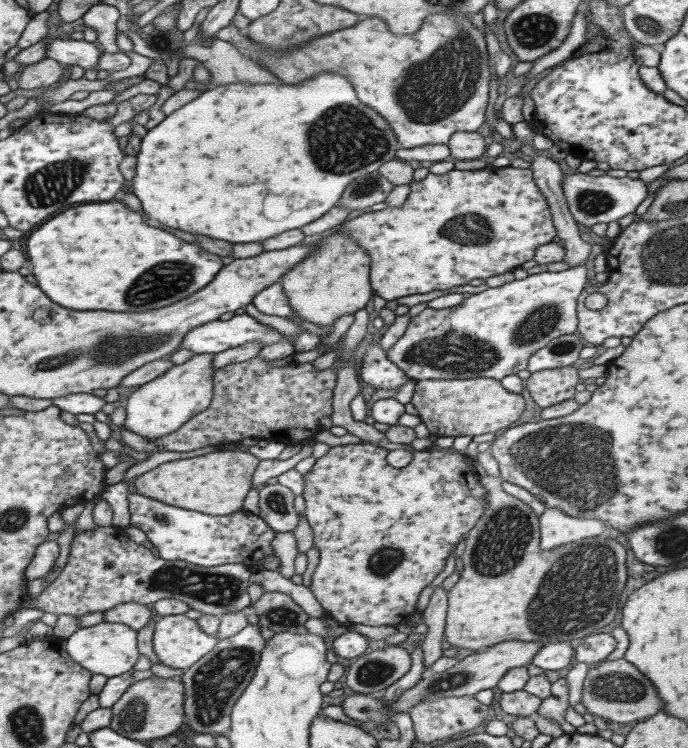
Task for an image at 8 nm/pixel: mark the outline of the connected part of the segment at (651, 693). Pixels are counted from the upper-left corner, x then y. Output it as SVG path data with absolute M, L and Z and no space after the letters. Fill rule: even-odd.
M604 659L589 665L581 686L580 702L589 714L600 716L606 722L616 721L623 724L631 720L642 721L662 708L662 702L656 695L651 681L625 659Z

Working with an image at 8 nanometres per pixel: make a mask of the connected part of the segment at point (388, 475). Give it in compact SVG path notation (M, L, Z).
M358 443L330 447L323 456L315 459L315 464L303 476L303 500L305 501L305 518L312 532L312 544L319 552L317 565L311 577L310 591L315 600L324 609L325 615L335 620L339 625L351 626L365 624L367 626L397 626L401 620L410 619L417 613L419 593L429 585L445 566L445 560L454 551L457 543L465 538L475 522L485 513L485 490L475 474L476 466L463 452L428 449L421 455L415 454L404 468L391 468L385 462L387 449L377 447L373 443Z

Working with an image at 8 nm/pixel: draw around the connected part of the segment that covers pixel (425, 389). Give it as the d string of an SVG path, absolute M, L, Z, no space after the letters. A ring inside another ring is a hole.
M483 377L463 380L417 380L414 382L410 403L417 410L420 422L435 437L473 437L487 432L494 433L499 428L508 428L525 408L525 401L520 394L504 389L500 380Z

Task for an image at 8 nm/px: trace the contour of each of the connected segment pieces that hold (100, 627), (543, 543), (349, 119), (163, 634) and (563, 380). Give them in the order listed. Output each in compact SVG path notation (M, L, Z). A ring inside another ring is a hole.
M101 621L90 627L77 629L64 641L67 656L92 674L101 674L105 678L122 675L133 668L139 658L136 647L136 631L121 623Z
M557 508L545 510L539 516L538 523L539 546L545 551L583 538L598 536L606 529L602 520L569 517Z
M320 72L302 82L287 85L253 84L243 81L219 85L208 88L191 98L187 104L167 115L165 119L153 129L148 130L139 143L139 150L135 156L135 174L130 180L133 196L139 200L143 214L147 220L159 224L161 230L183 230L189 234L202 234L215 240L224 240L231 244L245 244L245 242L262 242L272 236L291 229L299 229L304 224L317 220L329 208L336 204L346 187L346 184L357 177L377 171L383 162L393 160L399 143L387 122L372 108L359 104L355 92L346 78L332 72Z
M175 614L157 618L152 632L152 647L157 658L169 668L189 668L206 655L218 641L217 638L205 634L195 620L185 617L185 614Z
M574 364L538 370L523 381L531 403L535 403L541 409L573 398L577 382L578 370Z

